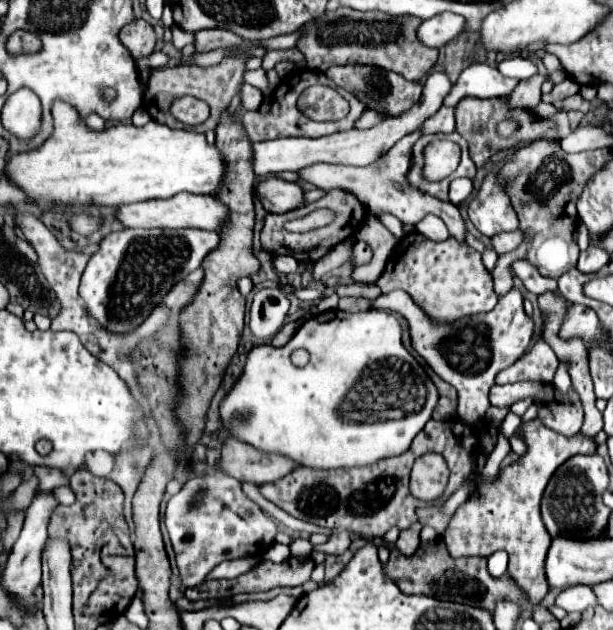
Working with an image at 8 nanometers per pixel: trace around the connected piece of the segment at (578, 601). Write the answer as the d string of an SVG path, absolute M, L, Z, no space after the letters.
M577 585L577 587L569 587L563 591L563 595L559 595L559 607L567 609L567 611L583 611L587 607L597 607L597 599L595 599L595 593L591 587L583 587L583 585Z

